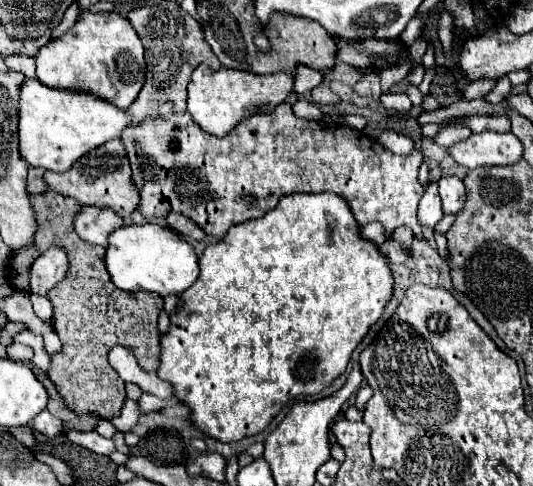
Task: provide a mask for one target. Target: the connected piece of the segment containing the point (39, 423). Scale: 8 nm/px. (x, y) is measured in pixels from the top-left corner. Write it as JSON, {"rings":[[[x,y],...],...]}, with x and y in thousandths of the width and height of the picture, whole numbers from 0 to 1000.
{"rings":[[[90,844],[75,848],[64,864],[60,864],[60,881],[75,893],[86,893],[86,897],[105,897],[116,889],[116,868],[109,860],[101,860]]]}

